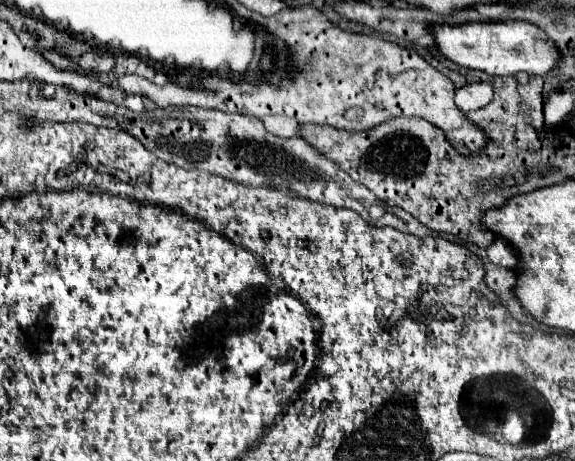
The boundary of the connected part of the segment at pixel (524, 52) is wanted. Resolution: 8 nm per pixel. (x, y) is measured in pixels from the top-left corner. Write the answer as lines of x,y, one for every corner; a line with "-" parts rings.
505,20
505,22
465,22
465,24
433,24
429,28
429,34
433,36
439,52
463,66
473,70
483,70
487,74
507,76
517,72
527,74
545,74
549,72
559,58
559,52
545,36
543,30
539,30
535,24
525,20

